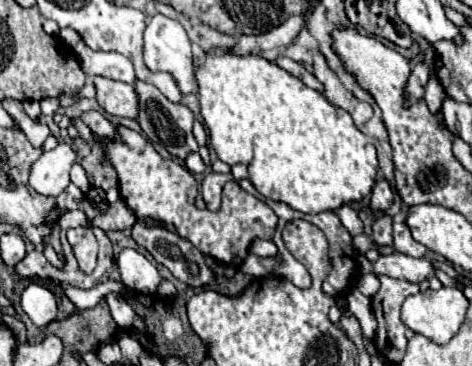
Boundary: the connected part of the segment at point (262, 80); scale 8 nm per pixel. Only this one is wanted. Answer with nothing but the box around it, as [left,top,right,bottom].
[194,49,378,213]

